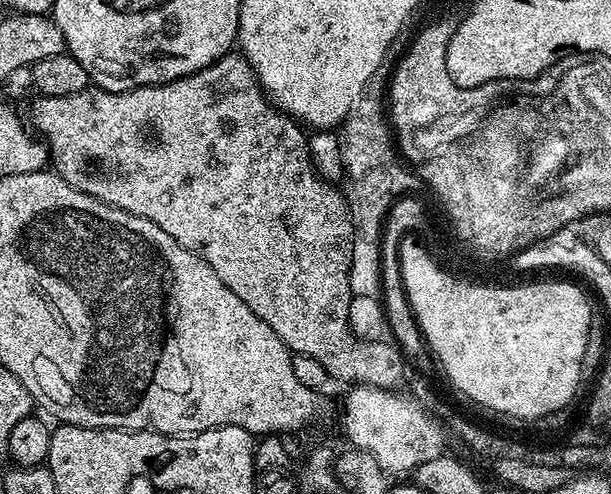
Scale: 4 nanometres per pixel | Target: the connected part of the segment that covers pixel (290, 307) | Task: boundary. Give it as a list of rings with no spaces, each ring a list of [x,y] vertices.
[[[228,54],[205,66],[205,70],[197,70],[185,78],[177,78],[168,84],[131,88],[127,92],[110,92],[104,88],[89,86],[84,92],[68,96],[39,96],[31,104],[31,120],[33,128],[35,123],[34,131],[47,145],[54,171],[59,173],[62,180],[109,206],[117,206],[129,214],[137,214],[161,226],[161,230],[165,230],[169,238],[198,254],[217,274],[217,278],[221,278],[221,282],[225,282],[225,286],[229,286],[229,290],[233,290],[233,294],[237,294],[237,298],[241,298],[241,302],[245,302],[245,306],[249,306],[249,310],[253,310],[257,318],[267,323],[294,355],[317,358],[317,362],[325,366],[332,381],[340,380],[341,383],[347,384],[346,386],[366,386],[376,390],[398,389],[398,384],[403,380],[403,368],[405,369],[402,352],[391,342],[359,340],[349,326],[349,302],[353,295],[351,272],[353,273],[353,261],[357,255],[357,229],[352,205],[348,197],[346,200],[335,189],[338,187],[332,181],[323,179],[319,169],[311,161],[311,154],[307,149],[308,133],[299,121],[284,114],[271,103],[267,93],[259,85],[259,76],[252,70],[246,56]]]

